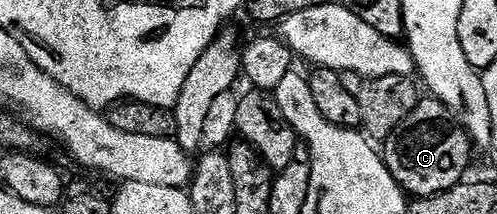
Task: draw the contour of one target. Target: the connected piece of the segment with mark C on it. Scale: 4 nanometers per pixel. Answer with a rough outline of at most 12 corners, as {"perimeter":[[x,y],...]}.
{"perimeter":[[435,97],[382,143],[412,197],[465,182],[474,144]]}

